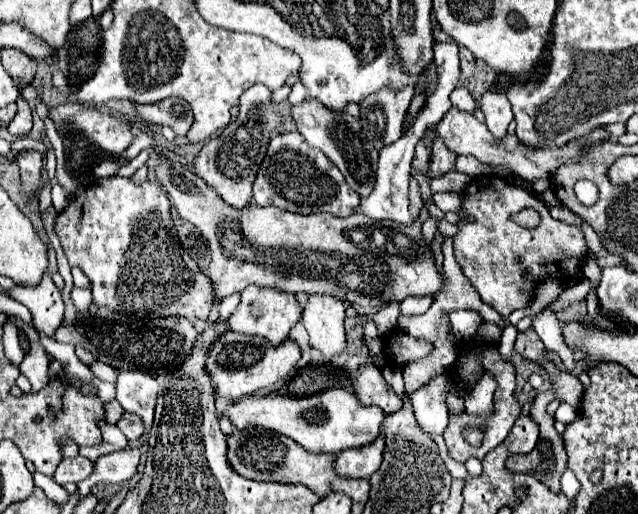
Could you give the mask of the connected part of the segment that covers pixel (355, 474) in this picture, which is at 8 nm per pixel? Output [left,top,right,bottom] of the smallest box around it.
[336,434,384,478]

